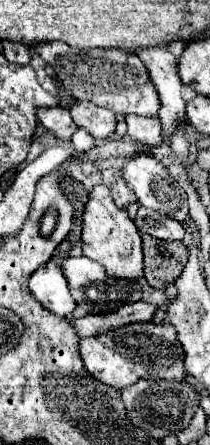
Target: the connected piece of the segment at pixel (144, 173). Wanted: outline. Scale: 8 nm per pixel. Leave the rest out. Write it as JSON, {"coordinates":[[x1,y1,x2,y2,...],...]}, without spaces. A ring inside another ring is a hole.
{"coordinates":[[139,154,137,158,131,158,121,168,121,172,123,172,123,178,125,178,127,186,135,192,135,196,137,196,137,200,139,200,141,206,151,208,151,210,157,210,157,212,161,212,165,216,171,216,175,220,183,220,185,222,185,218,189,214,187,194,179,186,179,182,169,174,167,166,161,160,157,160,157,158,149,156,149,154]]}

